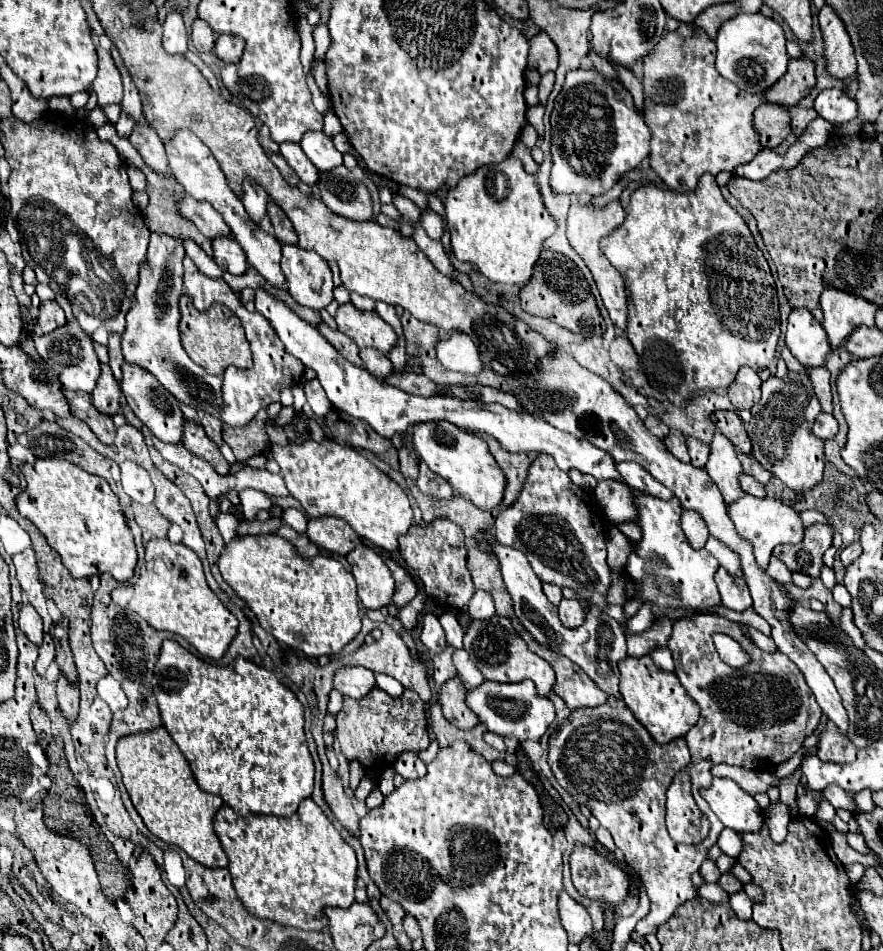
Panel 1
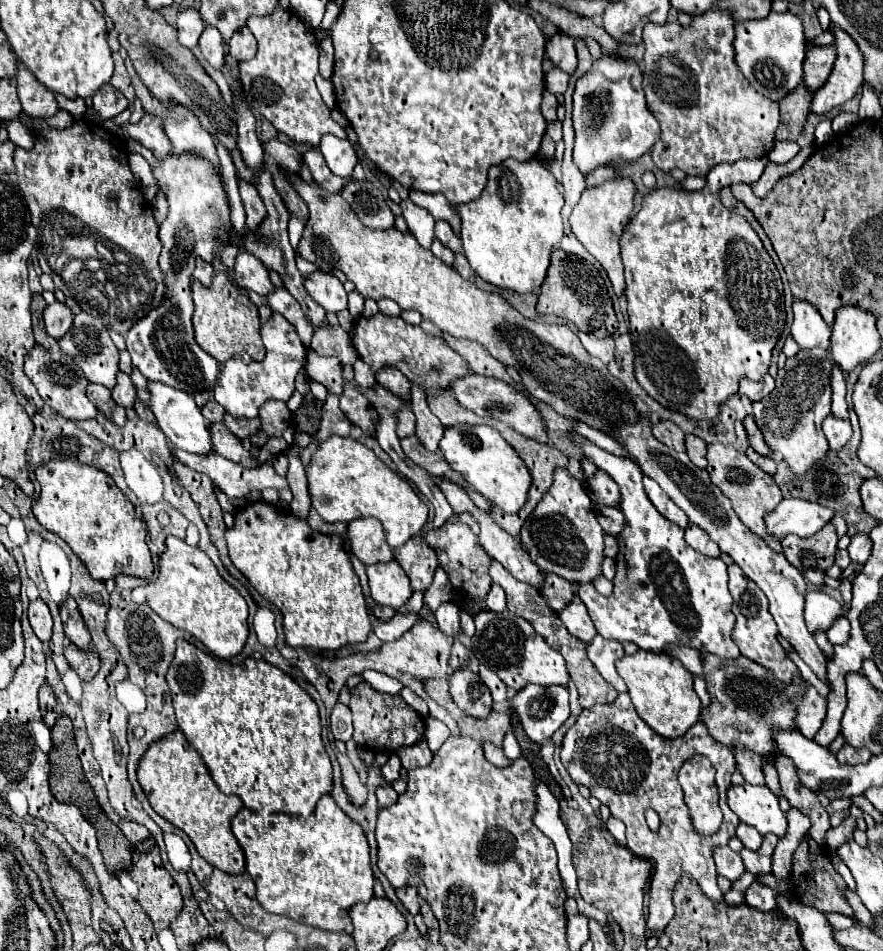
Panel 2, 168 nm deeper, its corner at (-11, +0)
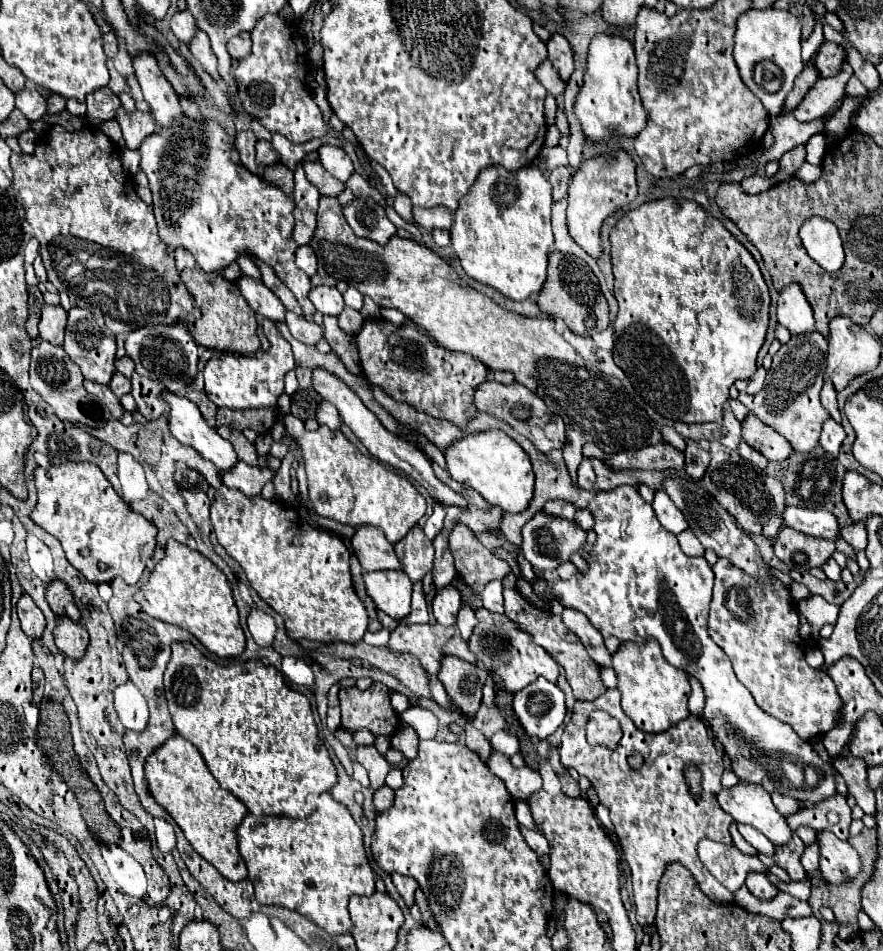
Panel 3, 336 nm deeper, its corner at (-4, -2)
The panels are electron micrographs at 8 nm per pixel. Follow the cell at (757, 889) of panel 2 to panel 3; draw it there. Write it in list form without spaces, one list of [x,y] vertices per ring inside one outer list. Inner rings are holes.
[[[750,872],[746,876],[746,886],[756,898],[762,898],[762,900],[772,900],[778,894],[778,888],[768,880],[766,874],[760,874],[760,872]]]

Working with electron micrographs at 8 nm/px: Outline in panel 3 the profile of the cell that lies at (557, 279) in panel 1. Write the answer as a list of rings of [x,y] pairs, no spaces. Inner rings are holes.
[[[572,254],[550,256],[548,278],[540,290],[538,306],[546,316],[560,316],[566,322],[566,326],[578,336],[594,336],[606,330],[610,324],[608,302],[600,290],[596,274],[582,258],[576,258]]]

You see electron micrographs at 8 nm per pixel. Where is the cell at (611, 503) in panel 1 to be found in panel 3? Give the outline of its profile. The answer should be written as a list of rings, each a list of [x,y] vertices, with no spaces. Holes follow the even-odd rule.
[[[584,458],[578,466],[578,484],[584,488],[584,490],[590,490],[592,484],[594,484],[596,476],[594,476],[594,470],[592,470],[592,464],[590,464],[590,458]]]

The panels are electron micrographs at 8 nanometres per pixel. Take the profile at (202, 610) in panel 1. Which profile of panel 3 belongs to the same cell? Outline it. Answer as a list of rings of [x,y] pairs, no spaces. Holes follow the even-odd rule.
[[[168,540],[166,556],[156,564],[150,580],[134,598],[146,614],[162,622],[182,626],[220,658],[234,658],[244,652],[246,638],[232,598],[232,588],[224,572],[212,560],[202,556],[198,550],[190,550],[186,544]]]

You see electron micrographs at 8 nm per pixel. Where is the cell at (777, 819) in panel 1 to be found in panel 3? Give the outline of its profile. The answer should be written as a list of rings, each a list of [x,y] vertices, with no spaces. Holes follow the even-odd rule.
[[[795,834],[787,844],[775,846],[775,853],[770,858],[764,854],[758,854],[758,858],[768,867],[775,864],[786,870],[792,881],[802,881],[807,877],[807,873],[800,863],[800,858],[806,846]]]

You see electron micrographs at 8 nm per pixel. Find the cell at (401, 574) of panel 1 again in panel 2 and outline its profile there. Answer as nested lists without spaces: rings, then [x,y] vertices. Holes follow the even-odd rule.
[[[415,536],[405,546],[395,548],[393,552],[395,560],[409,576],[413,592],[425,592],[431,586],[433,572],[437,568],[437,556],[433,548],[429,548],[421,536]]]

